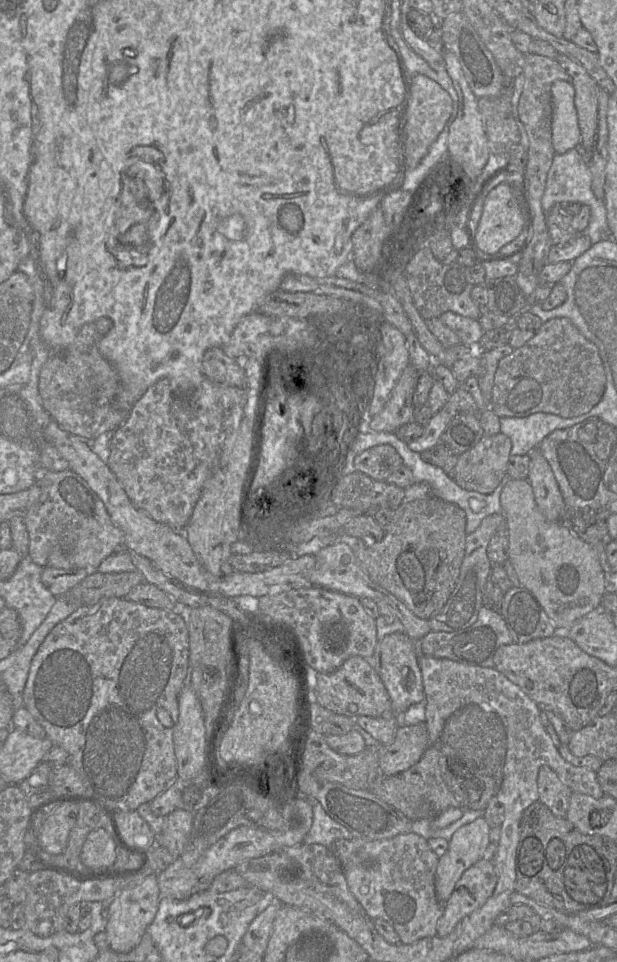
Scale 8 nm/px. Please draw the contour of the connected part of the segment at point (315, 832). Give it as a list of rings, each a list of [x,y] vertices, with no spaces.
[[[312,801],[312,807],[313,822],[304,837],[303,843],[331,847],[336,840],[353,839],[353,835],[345,827],[333,820],[318,801]]]

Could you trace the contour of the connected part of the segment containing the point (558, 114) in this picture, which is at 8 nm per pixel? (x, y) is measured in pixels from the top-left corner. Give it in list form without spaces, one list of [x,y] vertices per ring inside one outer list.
[[[557,80],[551,86],[552,143],[556,154],[579,147],[581,132],[575,107],[572,83]]]

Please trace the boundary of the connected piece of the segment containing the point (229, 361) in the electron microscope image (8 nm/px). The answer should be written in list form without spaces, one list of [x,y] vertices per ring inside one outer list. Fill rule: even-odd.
[[[221,347],[210,348],[204,353],[201,369],[204,376],[215,383],[246,389],[244,369]]]

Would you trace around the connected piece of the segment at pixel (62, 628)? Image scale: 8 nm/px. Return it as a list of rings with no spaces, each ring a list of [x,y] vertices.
[[[119,598],[103,599],[93,605],[81,605],[66,619],[58,623],[46,636],[32,659],[28,679],[23,692],[23,706],[43,727],[46,738],[53,745],[62,747],[69,754],[71,765],[90,785],[92,798],[114,815],[114,810],[136,810],[143,803],[150,803],[165,791],[177,776],[177,763],[174,753],[174,727],[164,727],[157,718],[157,710],[164,708],[170,714],[173,725],[178,721],[178,695],[184,686],[188,672],[189,633],[183,618],[170,610],[150,608],[142,604]]]

